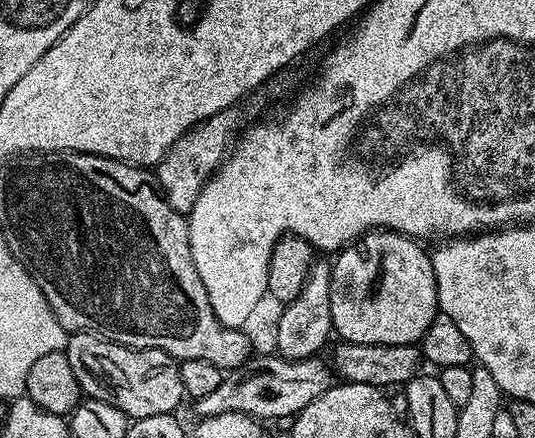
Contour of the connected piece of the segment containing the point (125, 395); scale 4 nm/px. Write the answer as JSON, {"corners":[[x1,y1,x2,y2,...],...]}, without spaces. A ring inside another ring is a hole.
{"corners":[[78,332,69,335,66,355,70,370,74,370,74,378,78,378,81,393,85,397,118,406,118,410,122,410,132,420,141,420,150,414,175,413,180,400,185,399,178,361,157,348,127,348,125,344,116,344,89,332]]}

